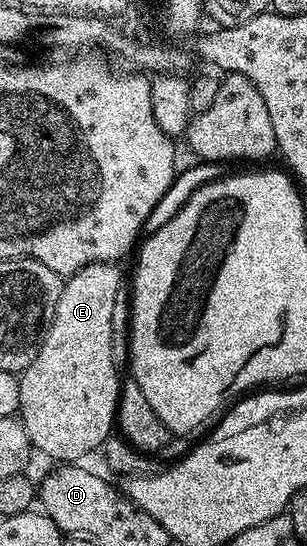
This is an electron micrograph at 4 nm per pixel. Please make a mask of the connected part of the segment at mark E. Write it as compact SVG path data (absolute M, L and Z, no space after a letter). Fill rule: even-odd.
M91 263L63 280L58 297L58 305L54 309L54 321L42 341L42 349L38 349L38 357L30 361L28 368L19 376L20 381L20 409L18 418L24 422L26 433L30 437L33 448L44 455L49 455L56 461L80 461L83 455L95 452L106 441L106 437L113 434L114 424L117 422L117 403L120 399L122 375L116 372L116 355L112 352L112 318L116 315L116 302L120 299L120 271L116 263Z

